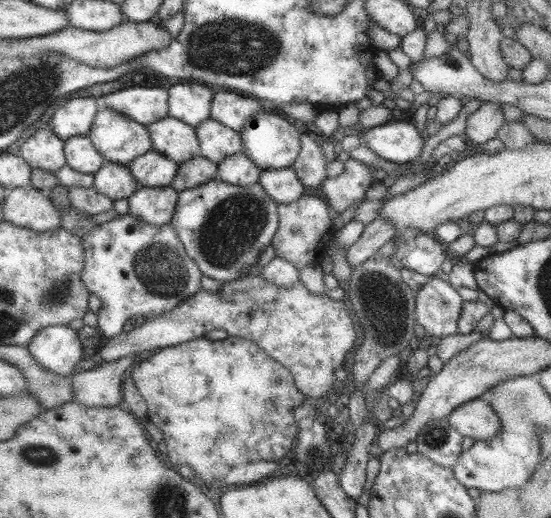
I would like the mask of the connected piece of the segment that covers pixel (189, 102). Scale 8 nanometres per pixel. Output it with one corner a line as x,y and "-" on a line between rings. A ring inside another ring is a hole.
176,83
167,87
167,115
192,127
209,118
214,93
197,83

